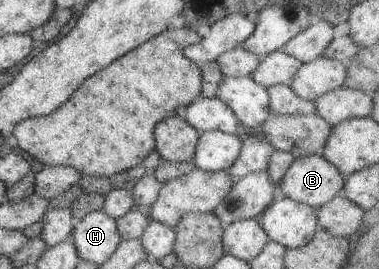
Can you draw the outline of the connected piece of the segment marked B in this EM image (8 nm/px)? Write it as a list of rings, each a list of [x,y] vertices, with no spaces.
[[[322,156],[295,158],[277,183],[277,196],[319,208],[339,195],[344,176]]]

